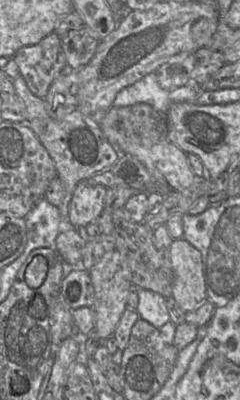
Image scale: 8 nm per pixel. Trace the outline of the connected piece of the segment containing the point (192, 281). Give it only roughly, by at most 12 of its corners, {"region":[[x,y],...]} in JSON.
{"region":[[184,239],[168,254],[172,298],[185,312],[207,301],[202,255]]}

